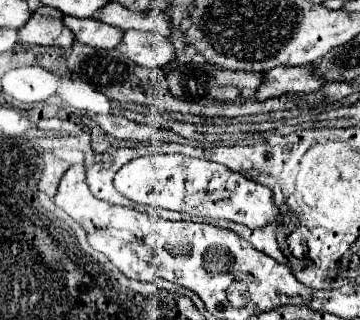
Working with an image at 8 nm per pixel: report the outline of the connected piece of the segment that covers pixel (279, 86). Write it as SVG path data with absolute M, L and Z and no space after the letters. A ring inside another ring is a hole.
M277 66L265 72L261 86L255 92L253 100L277 98L283 94L309 94L323 86L321 78L313 74L313 66Z

